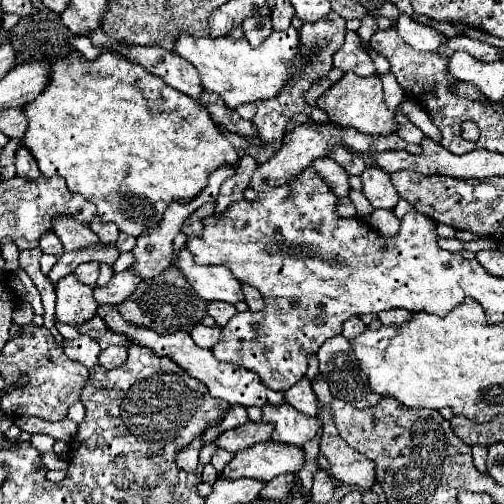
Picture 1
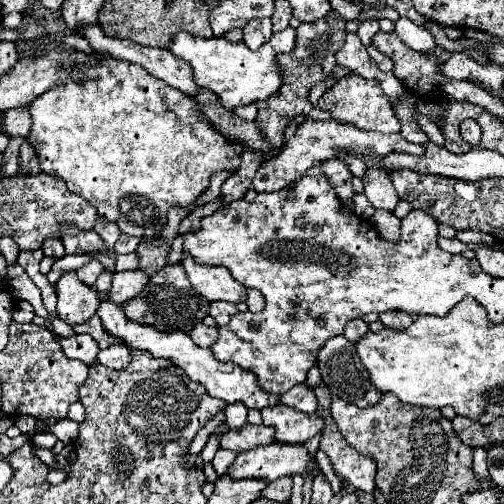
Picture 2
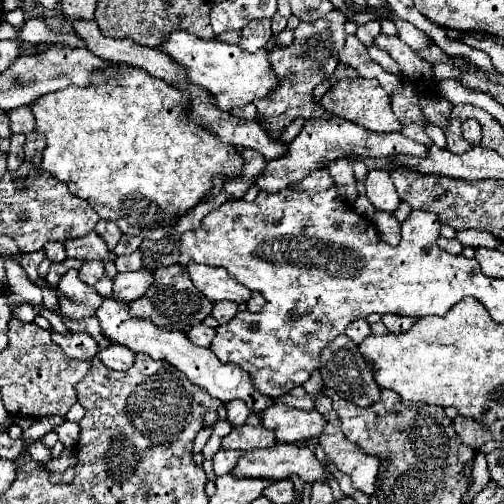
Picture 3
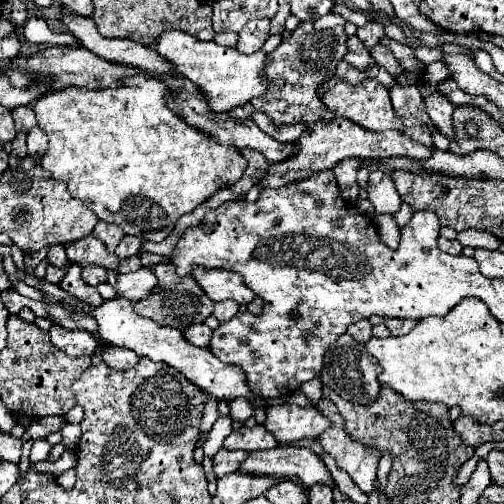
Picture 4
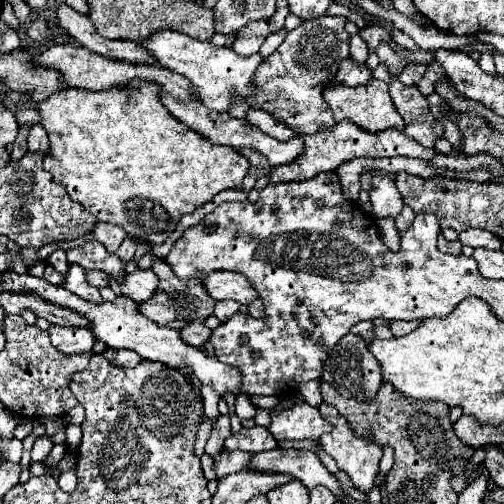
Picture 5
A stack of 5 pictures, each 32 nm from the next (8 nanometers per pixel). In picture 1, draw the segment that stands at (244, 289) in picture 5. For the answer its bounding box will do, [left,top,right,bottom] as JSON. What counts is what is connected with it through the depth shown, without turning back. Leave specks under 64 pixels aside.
[174,246,244,304]

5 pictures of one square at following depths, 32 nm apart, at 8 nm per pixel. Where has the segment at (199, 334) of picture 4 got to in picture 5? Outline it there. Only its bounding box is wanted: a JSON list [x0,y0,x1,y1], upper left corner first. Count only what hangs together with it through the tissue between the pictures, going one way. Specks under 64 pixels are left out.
[180,322,212,348]

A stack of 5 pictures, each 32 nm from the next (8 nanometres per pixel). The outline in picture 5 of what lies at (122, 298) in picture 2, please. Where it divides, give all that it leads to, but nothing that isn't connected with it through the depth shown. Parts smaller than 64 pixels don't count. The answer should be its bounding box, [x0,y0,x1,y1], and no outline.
[120,268,158,302]

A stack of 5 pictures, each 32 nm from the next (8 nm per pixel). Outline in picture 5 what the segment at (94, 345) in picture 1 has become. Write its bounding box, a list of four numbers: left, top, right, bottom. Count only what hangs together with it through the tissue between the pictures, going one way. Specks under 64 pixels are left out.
[48,326,94,354]

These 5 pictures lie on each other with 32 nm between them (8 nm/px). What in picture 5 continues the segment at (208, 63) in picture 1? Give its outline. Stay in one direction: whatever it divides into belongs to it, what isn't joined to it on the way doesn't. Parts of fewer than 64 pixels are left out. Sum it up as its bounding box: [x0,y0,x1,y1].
[142,30,264,112]

